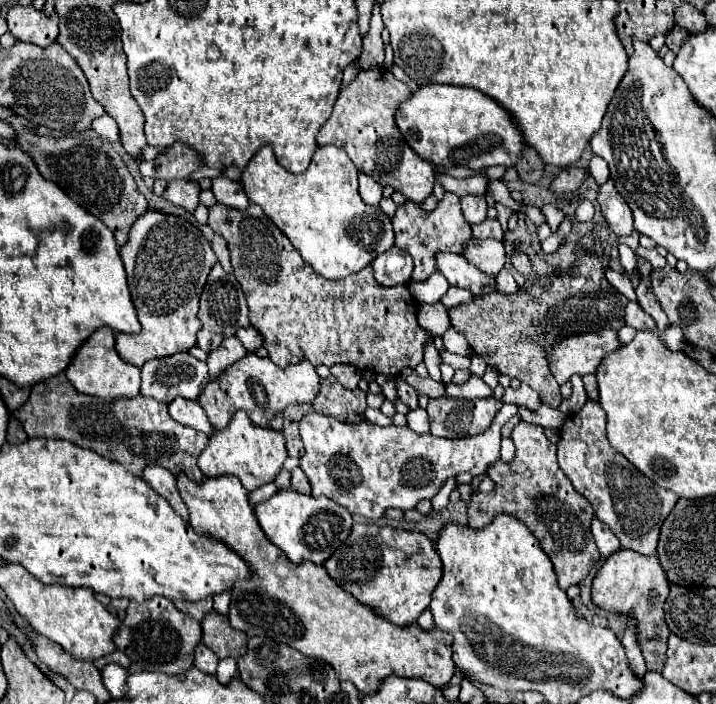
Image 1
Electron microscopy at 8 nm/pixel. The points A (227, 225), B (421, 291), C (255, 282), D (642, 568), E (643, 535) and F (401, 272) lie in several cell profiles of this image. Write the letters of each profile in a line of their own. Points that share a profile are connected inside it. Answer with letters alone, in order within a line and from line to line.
A C
B
D
E
F

